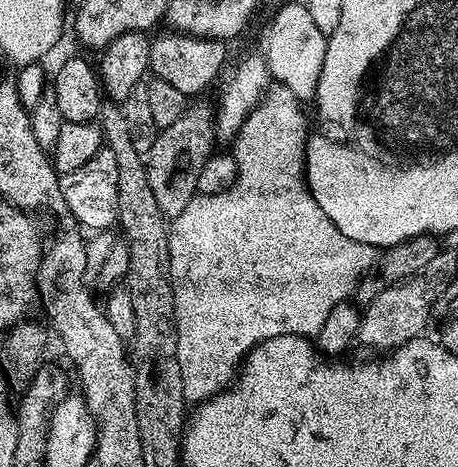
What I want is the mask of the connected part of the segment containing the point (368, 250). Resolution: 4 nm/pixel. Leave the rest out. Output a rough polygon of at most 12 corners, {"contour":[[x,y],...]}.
{"contour":[[268,85],[235,182],[170,222],[189,403],[314,338],[379,264],[305,184],[309,117]]}

